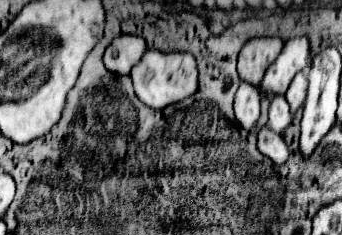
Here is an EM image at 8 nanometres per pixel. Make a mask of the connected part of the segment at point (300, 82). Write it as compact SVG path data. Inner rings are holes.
M298 73L292 79L292 83L290 83L288 91L286 91L286 99L290 103L290 111L292 113L296 113L296 109L304 105L304 101L306 101L306 87L308 87L308 81L306 81L304 73Z

